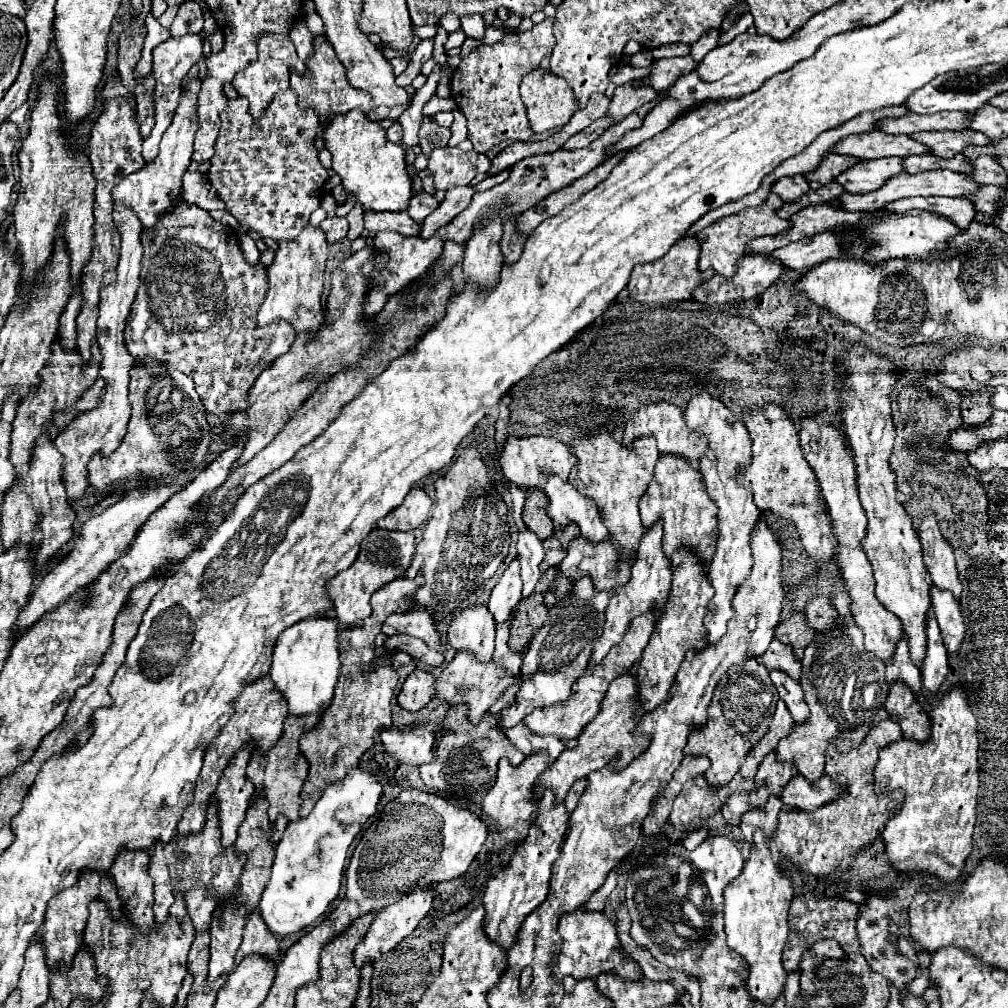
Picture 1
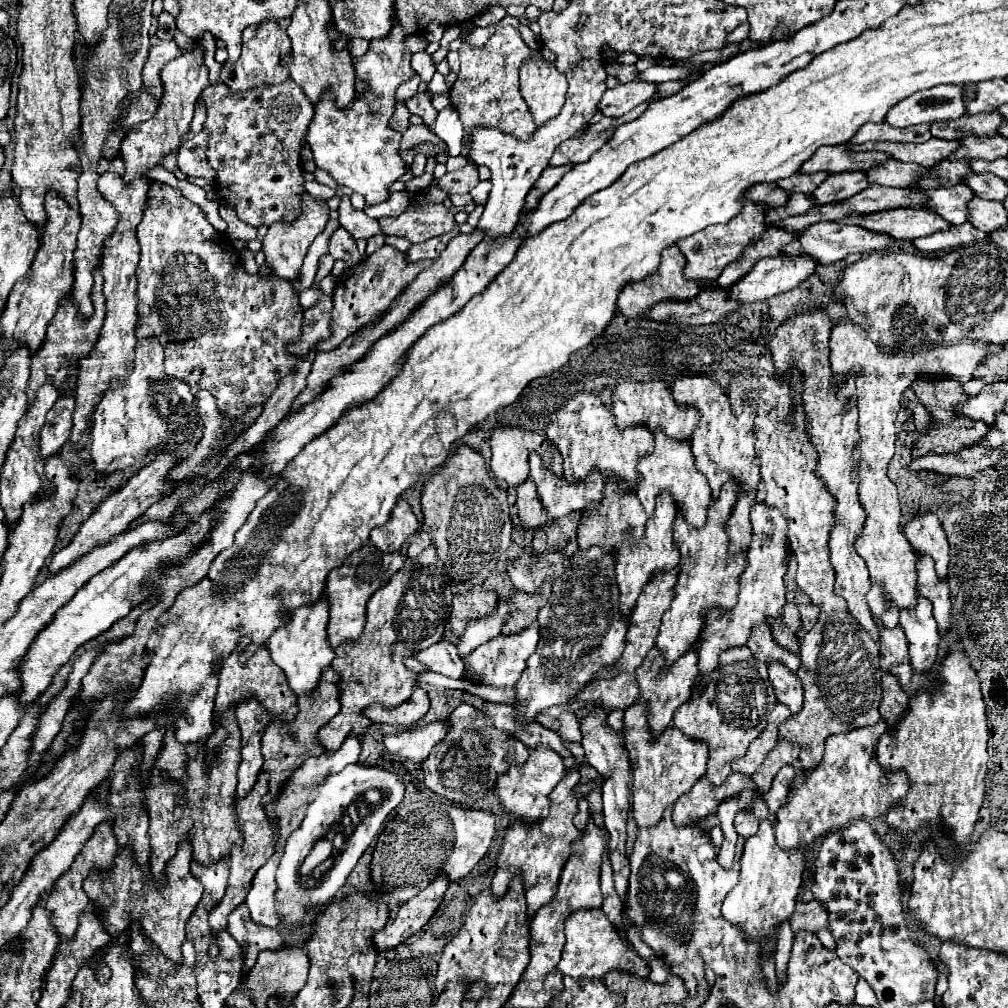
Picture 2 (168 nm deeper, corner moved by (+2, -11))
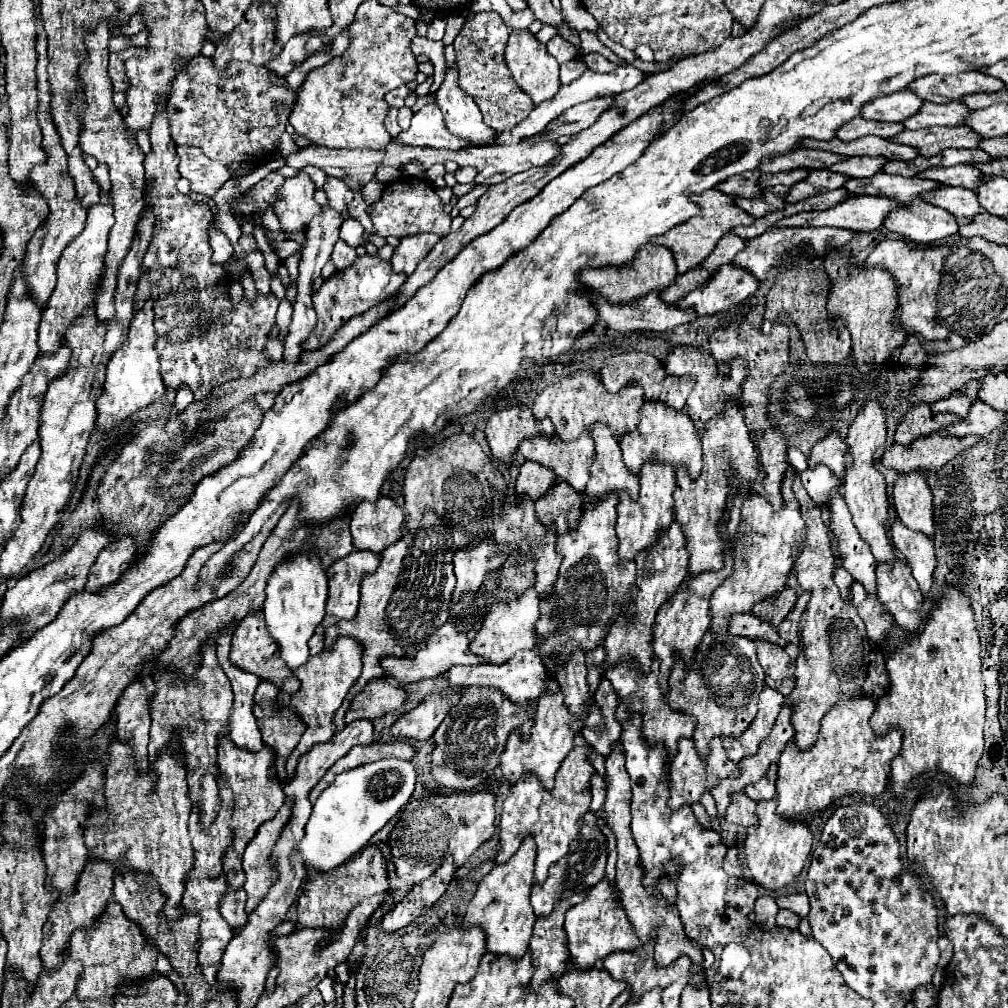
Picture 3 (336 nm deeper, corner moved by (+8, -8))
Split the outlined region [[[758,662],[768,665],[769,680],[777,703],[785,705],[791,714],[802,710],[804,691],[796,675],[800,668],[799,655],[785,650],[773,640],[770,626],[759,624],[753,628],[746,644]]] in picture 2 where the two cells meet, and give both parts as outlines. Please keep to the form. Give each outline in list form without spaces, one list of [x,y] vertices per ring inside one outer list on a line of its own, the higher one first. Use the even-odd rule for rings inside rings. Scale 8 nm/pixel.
[[[759,624],[753,628],[746,647],[749,647],[752,656],[764,665],[779,662],[784,664],[793,674],[796,674],[800,668],[799,655],[792,654],[789,650],[779,646],[772,638],[770,626],[766,624]]]
[[[779,662],[768,664],[768,671],[768,678],[775,692],[777,703],[789,708],[791,714],[798,714],[802,710],[804,701],[804,691],[799,677]]]

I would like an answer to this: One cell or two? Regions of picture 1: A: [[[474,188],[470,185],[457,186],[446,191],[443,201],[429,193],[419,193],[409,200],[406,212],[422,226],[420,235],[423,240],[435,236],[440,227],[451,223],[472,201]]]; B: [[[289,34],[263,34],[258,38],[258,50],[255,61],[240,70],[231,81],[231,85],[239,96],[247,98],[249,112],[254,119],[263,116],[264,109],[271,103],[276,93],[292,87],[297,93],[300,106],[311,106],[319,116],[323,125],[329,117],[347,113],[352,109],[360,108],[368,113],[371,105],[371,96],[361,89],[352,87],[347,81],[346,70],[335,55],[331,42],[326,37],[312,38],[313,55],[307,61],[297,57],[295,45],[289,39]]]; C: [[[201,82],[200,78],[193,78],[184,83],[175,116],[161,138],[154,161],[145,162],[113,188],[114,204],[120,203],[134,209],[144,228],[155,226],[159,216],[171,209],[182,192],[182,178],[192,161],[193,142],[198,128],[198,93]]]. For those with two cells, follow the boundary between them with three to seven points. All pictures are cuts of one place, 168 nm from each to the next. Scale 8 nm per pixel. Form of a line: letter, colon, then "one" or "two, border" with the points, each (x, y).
A: two, border (442, 201), (424, 219), (422, 225)
B: two, border (304, 61), (304, 69), (301, 73), (295, 70), (290, 74), (290, 86)
C: one

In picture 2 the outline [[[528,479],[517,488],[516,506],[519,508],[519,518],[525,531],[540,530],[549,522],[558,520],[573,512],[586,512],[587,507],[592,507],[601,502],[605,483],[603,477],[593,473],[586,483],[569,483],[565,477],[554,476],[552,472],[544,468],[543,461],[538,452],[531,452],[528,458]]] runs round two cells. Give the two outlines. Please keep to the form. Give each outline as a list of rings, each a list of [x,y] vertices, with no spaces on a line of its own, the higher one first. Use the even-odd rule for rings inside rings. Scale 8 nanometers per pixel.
[[[531,452],[531,454],[529,454],[528,463],[528,480],[532,480],[535,483],[537,496],[543,508],[547,511],[547,520],[549,520],[549,522],[558,520],[563,516],[568,516],[568,514],[573,512],[586,512],[587,507],[592,507],[601,502],[606,483],[603,481],[601,475],[593,473],[592,476],[586,480],[586,483],[569,483],[565,477],[554,476],[552,472],[544,468],[543,461],[541,457],[539,457],[538,452]]]
[[[526,480],[517,488],[516,506],[519,508],[519,518],[525,531],[540,530],[546,526],[547,511],[543,508],[539,497],[537,496],[536,486],[532,480]]]

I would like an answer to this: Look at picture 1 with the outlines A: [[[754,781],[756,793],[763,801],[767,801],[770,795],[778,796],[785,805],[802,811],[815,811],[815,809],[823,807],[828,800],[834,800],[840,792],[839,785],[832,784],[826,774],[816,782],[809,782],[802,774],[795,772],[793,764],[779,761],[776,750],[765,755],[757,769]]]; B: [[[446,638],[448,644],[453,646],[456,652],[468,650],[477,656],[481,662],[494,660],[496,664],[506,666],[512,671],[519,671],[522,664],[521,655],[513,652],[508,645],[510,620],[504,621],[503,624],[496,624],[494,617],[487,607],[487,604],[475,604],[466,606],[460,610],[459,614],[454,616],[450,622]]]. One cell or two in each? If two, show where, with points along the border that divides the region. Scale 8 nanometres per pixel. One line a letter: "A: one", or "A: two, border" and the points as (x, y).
A: two, border (795, 772), (785, 784), (777, 795)
B: two, border (496, 624), (494, 642), (492, 659)

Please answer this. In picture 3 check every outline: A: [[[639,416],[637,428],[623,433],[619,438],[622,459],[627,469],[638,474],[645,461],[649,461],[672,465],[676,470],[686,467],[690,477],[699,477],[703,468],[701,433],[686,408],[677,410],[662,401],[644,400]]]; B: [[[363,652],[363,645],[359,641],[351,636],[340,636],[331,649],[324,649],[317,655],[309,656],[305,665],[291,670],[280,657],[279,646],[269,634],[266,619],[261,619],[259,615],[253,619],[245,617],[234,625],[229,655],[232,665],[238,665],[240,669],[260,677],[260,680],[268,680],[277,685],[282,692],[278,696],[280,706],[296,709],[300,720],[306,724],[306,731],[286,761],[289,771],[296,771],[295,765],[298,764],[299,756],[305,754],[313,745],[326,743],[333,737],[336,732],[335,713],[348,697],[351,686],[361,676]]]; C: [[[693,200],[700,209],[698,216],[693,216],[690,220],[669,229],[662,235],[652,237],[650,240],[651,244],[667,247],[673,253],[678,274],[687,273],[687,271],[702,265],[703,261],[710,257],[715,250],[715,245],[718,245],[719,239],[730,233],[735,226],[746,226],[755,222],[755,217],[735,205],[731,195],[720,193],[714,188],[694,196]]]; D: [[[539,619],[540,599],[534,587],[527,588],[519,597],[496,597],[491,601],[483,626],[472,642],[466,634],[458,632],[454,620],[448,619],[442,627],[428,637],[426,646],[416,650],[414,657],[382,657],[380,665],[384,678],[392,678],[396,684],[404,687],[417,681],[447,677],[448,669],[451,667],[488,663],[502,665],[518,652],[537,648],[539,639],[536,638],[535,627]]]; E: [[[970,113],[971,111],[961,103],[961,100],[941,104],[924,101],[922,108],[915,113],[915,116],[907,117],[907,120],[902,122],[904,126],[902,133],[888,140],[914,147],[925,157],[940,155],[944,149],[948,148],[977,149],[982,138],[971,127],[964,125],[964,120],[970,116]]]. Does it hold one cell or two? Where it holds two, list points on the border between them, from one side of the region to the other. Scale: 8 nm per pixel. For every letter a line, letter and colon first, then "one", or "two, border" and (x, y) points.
A: one
B: two, border (294, 670), (293, 673), (299, 681), (299, 688), (292, 694), (282, 693)
C: one
D: two, border (470, 642), (470, 650), (481, 655), (488, 662)
E: two, border (963, 124), (934, 125), (904, 130)

